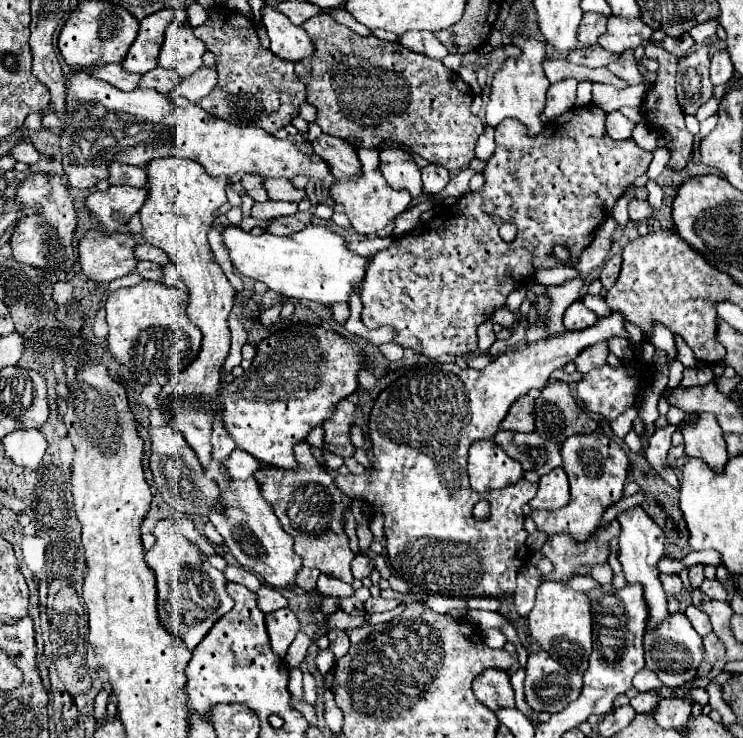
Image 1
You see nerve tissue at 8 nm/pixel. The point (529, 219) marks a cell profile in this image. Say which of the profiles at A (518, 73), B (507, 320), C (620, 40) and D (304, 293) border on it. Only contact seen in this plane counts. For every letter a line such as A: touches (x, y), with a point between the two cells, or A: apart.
A: touches (521, 124)
B: touches (496, 309)
C: apart
D: touches (365, 273)

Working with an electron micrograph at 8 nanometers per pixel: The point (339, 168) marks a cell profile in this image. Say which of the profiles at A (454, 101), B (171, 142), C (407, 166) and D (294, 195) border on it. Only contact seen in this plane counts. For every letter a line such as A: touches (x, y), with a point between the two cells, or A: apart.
A: touches (340, 139)
B: touches (323, 161)
C: apart
D: apart

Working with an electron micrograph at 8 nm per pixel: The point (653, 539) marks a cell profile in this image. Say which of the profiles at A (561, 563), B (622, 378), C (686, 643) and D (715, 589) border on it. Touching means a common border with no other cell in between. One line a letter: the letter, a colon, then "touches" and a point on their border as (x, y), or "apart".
A: touches (619, 528)
B: apart
C: touches (658, 623)
D: apart

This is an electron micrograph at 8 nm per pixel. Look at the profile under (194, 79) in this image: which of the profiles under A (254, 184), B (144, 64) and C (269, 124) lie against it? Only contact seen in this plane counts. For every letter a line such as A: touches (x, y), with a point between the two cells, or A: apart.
A: apart
B: apart
C: touches (213, 86)

